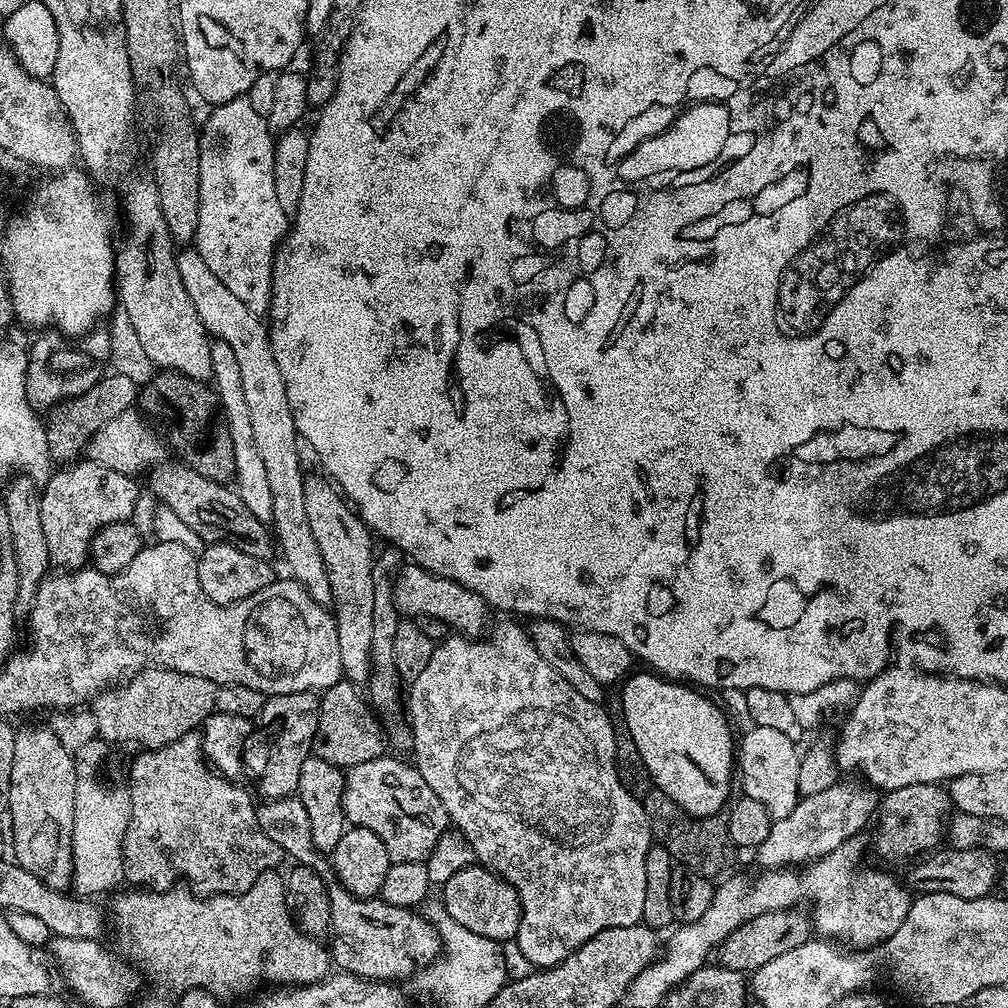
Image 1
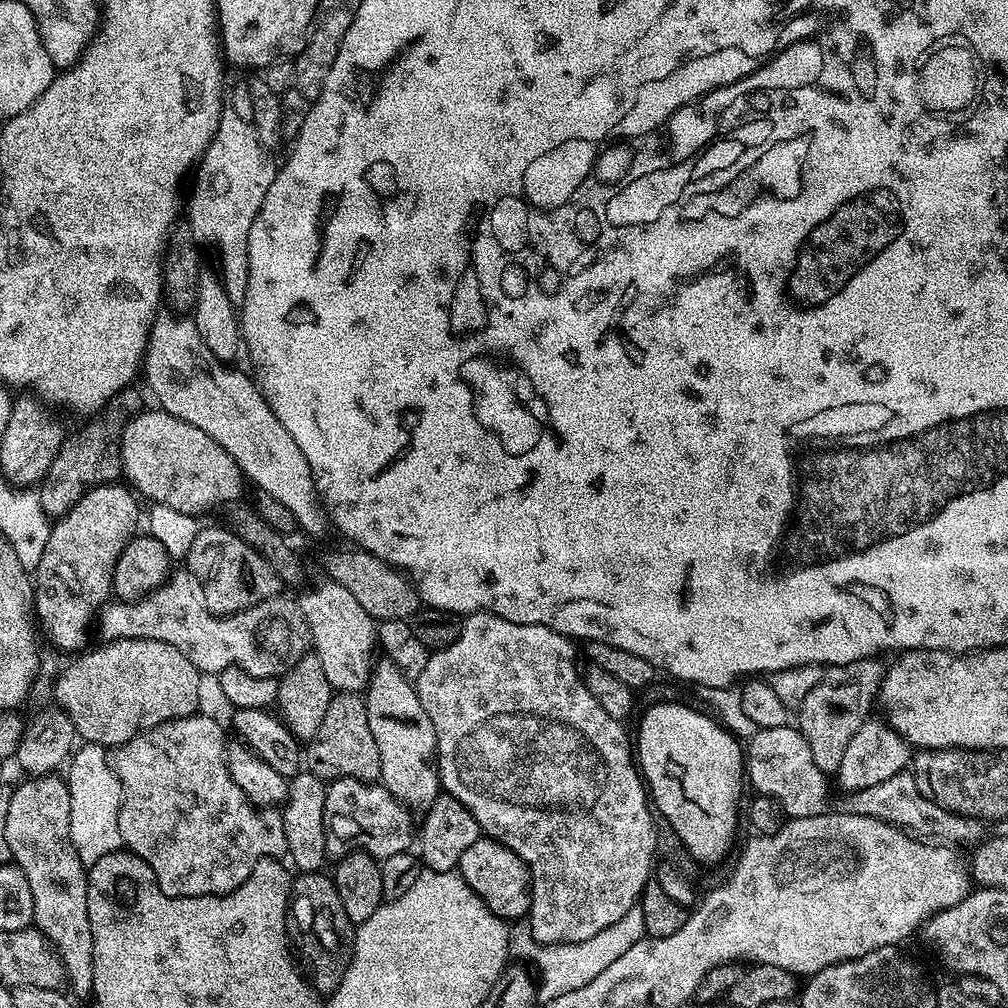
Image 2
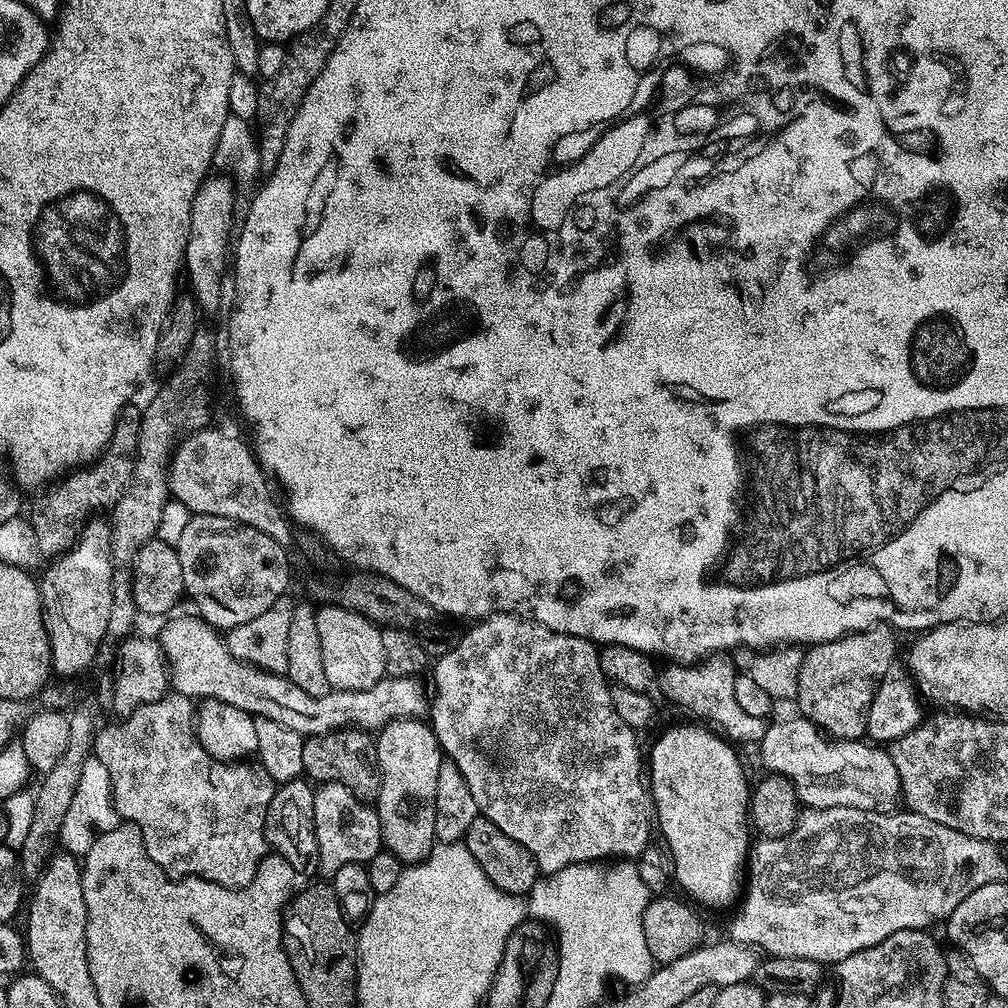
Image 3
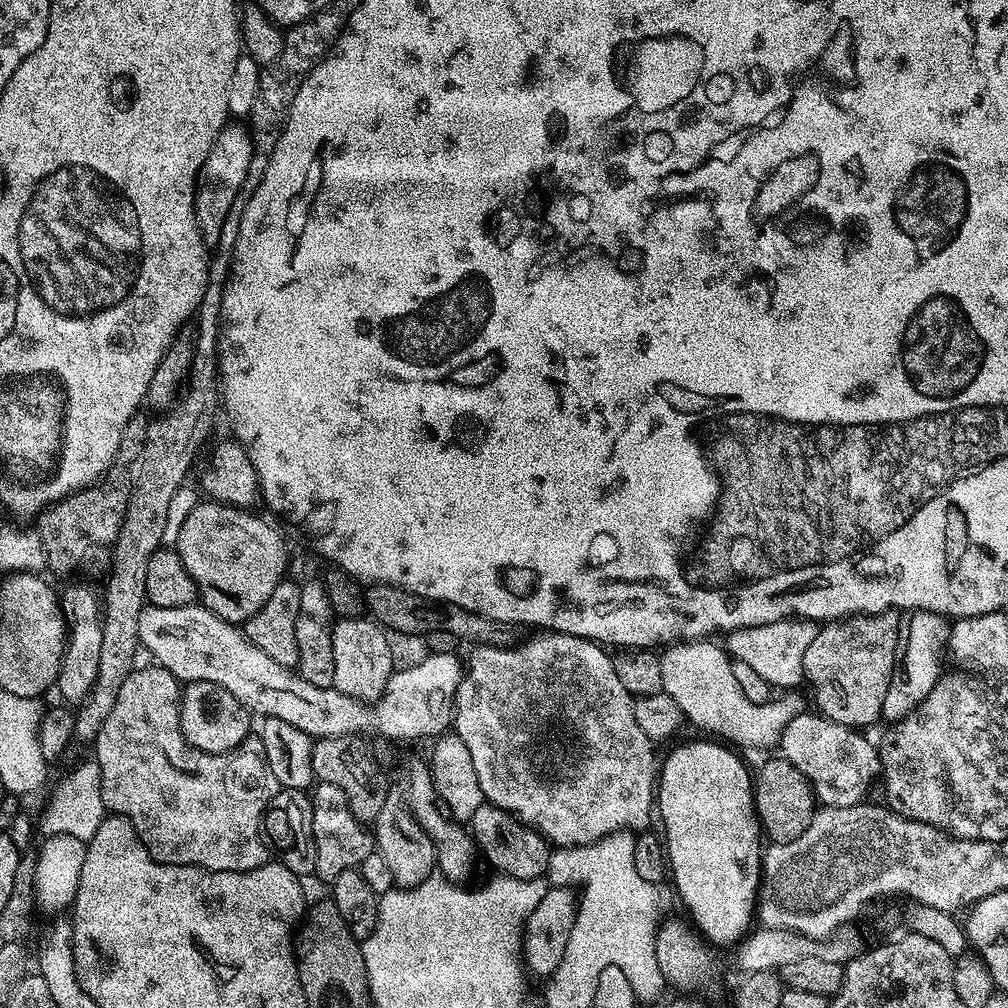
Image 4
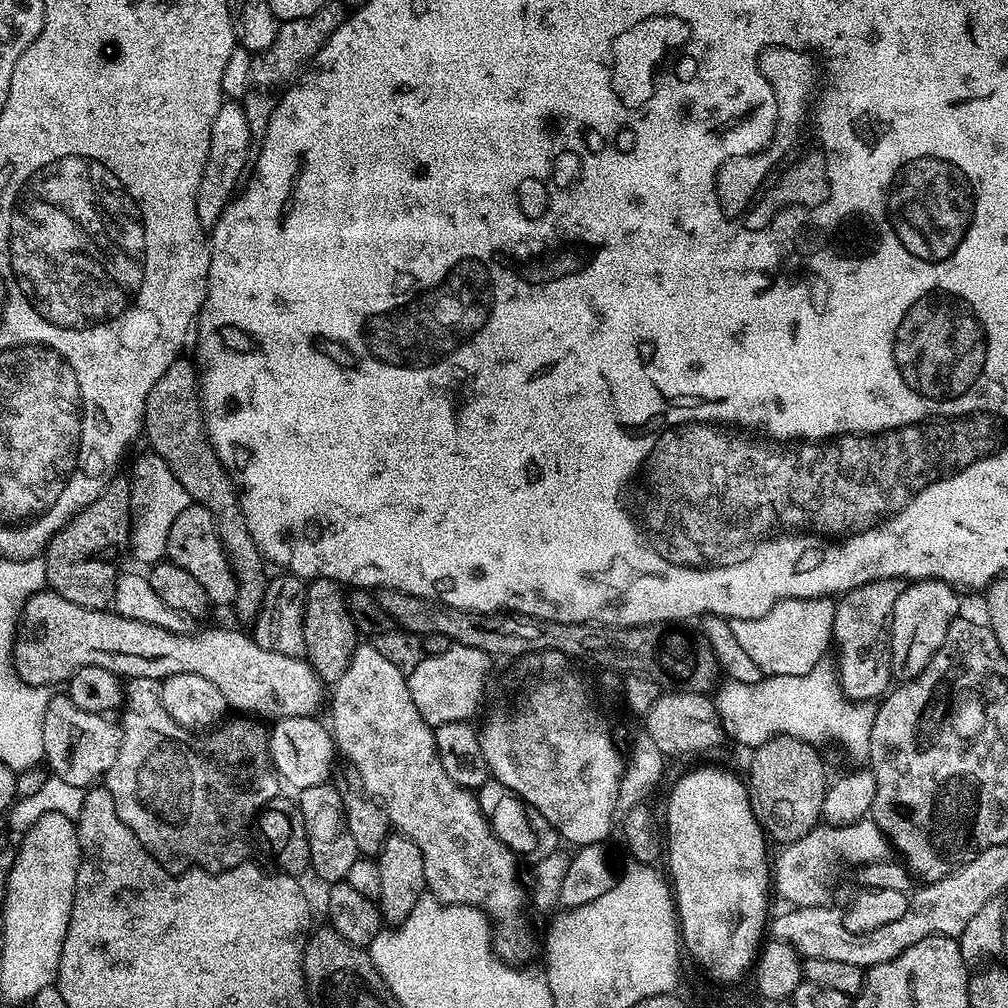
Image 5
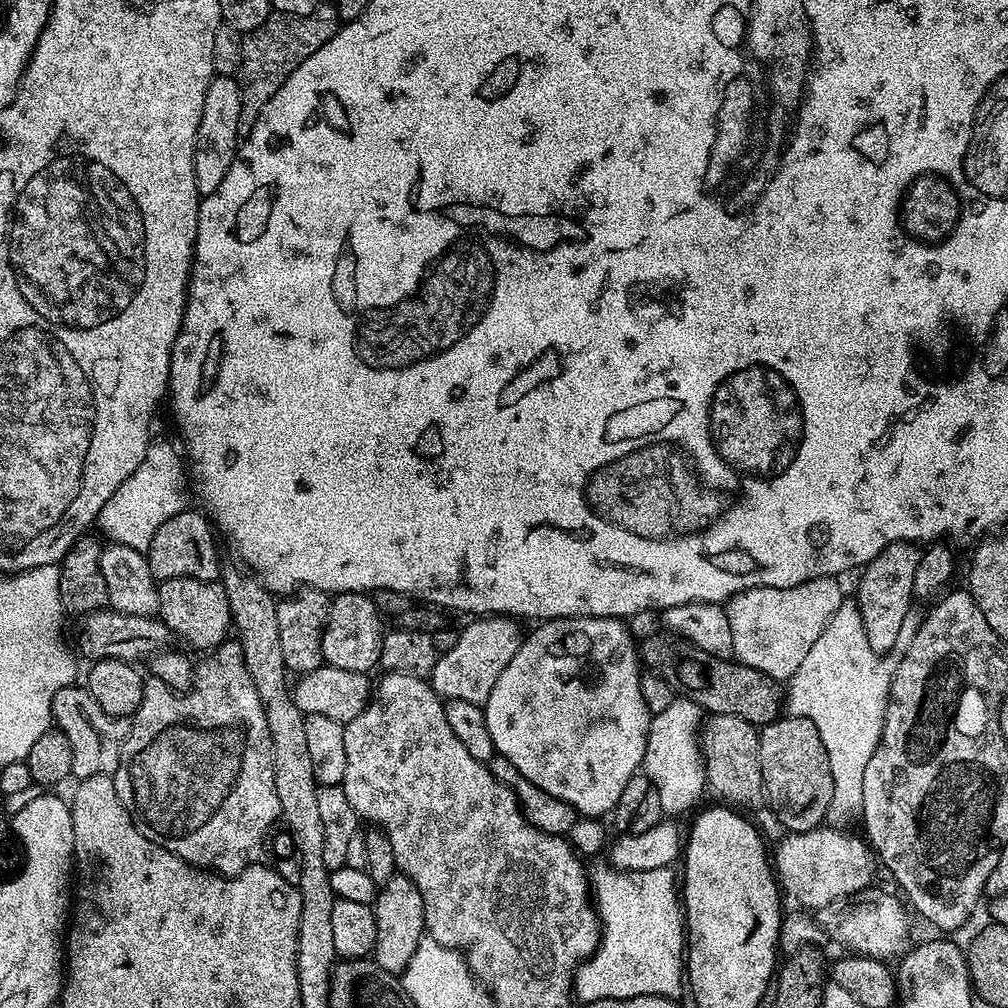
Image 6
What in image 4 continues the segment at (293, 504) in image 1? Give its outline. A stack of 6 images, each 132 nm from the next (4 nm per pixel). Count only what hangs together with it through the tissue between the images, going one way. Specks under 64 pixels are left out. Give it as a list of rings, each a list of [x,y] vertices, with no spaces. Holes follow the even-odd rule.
[[[371,618],[337,619],[332,626],[334,642],[334,682],[332,687],[361,702],[380,699],[394,671],[390,650],[386,646],[386,631]]]

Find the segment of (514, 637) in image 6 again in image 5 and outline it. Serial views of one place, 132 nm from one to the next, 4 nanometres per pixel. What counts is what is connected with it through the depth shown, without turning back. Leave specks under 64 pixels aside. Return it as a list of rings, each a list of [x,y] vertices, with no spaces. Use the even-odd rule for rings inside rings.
[[[453,644],[446,654],[425,656],[413,672],[407,673],[410,698],[418,706],[418,714],[430,725],[445,724],[458,720],[471,721],[472,715],[480,708],[484,696],[484,683],[488,680],[490,658],[474,646]]]

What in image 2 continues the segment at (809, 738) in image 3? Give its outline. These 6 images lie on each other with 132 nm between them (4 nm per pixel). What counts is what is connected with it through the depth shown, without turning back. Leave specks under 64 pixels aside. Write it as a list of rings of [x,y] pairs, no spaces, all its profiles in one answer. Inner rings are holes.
[[[799,727],[761,728],[746,744],[746,780],[753,784],[759,795],[780,805],[780,811],[788,818],[818,816],[825,811],[824,799],[828,796],[826,774],[814,766],[810,746]],[[908,770],[894,774],[894,778],[886,778],[886,782],[880,782],[878,786],[849,795],[847,799],[847,811],[853,816],[878,818],[882,822],[901,828],[916,840],[927,840],[930,844],[945,846],[968,844],[967,846],[972,846],[985,839],[986,836],[985,821],[973,816],[963,816],[938,806],[932,801],[931,796],[923,796],[920,793],[915,775]]]

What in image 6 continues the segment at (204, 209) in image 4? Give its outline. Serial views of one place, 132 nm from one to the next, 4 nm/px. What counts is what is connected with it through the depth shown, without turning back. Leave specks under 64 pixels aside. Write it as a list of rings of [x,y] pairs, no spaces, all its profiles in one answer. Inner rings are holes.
[[[213,75],[210,86],[204,95],[202,122],[198,126],[196,153],[192,159],[194,178],[201,197],[214,194],[214,190],[218,190],[222,178],[226,178],[226,170],[230,170],[230,166],[234,162],[238,141],[242,136],[240,115],[243,105],[239,79],[236,76]]]

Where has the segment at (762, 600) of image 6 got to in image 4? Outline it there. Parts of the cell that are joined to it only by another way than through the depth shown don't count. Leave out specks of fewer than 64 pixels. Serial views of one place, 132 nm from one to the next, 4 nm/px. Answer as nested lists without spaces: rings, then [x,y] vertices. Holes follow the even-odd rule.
[[[785,618],[778,622],[770,622],[762,626],[750,626],[749,628],[736,628],[727,633],[726,651],[732,658],[750,658],[756,673],[773,689],[792,688],[795,684],[803,685],[804,659],[810,642],[814,642],[818,631],[817,621],[803,618]]]

